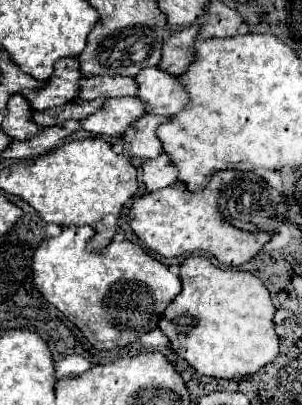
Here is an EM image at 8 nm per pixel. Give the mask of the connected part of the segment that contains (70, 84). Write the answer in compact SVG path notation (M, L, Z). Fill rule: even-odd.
M65 57L55 63L55 71L43 89L21 91L37 111L45 111L51 107L59 107L77 99L77 91L81 89L81 69L79 57Z

